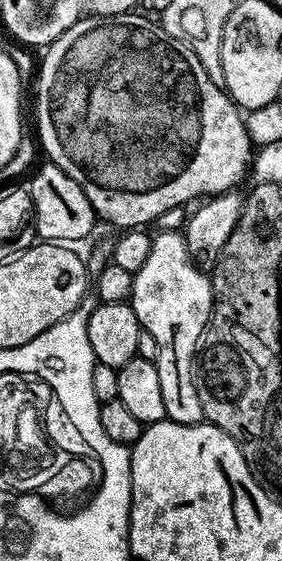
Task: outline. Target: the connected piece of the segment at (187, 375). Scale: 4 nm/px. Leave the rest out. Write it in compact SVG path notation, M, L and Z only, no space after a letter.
M160 231L152 235L150 257L146 257L142 269L138 269L132 277L130 302L142 330L150 333L158 345L154 362L158 369L158 381L162 384L162 405L166 405L167 418L182 425L205 422L202 401L198 401L194 360L198 354L200 336L212 317L212 281L188 256L188 246L180 231Z

